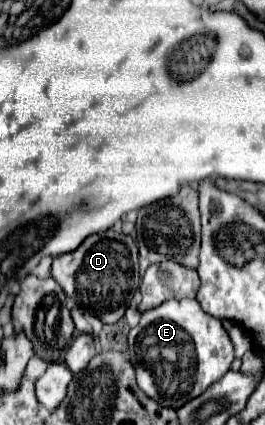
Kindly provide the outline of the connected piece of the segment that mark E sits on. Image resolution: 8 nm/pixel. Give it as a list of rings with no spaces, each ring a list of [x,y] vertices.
[[[171,298],[169,302],[163,302],[157,308],[145,310],[141,314],[139,324],[135,328],[131,328],[129,358],[131,358],[131,364],[135,366],[139,388],[149,398],[159,402],[161,406],[179,408],[185,402],[201,396],[213,382],[221,380],[231,370],[235,352],[233,352],[233,342],[231,342],[227,330],[223,328],[221,320],[205,314],[197,300],[173,300]]]

